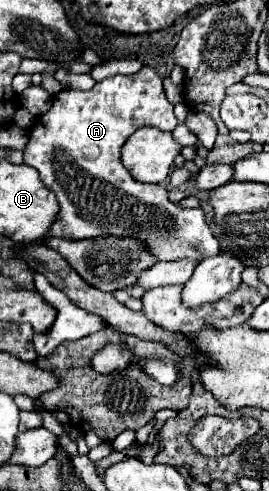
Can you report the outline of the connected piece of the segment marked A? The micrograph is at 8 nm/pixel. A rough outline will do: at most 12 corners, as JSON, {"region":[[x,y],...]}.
{"region":[[144,67],[62,89],[24,163],[52,235],[136,235],[160,261],[220,251],[202,209],[136,181],[120,149],[174,131]]}

